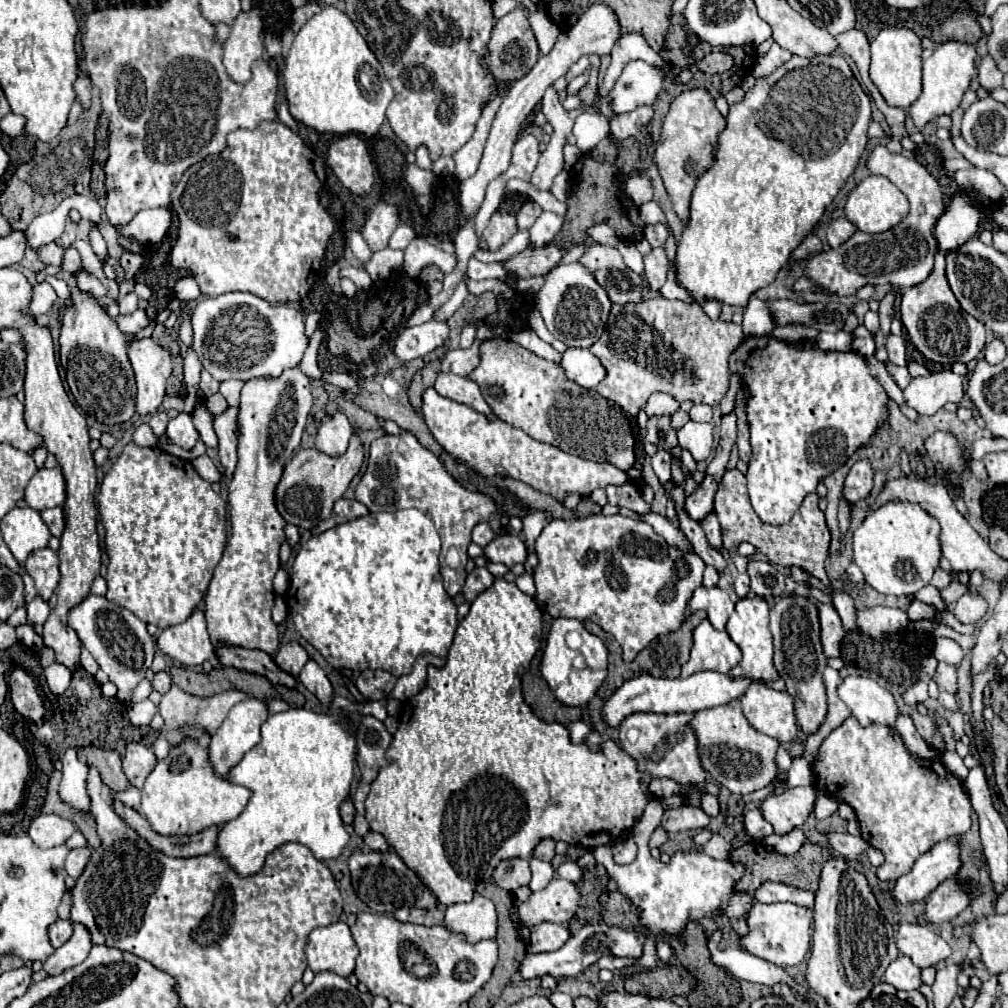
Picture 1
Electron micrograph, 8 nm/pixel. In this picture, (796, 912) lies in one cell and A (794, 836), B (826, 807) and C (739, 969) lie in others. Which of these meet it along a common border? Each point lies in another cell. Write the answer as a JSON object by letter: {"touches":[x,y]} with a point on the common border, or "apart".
{"A":"apart","B":"apart","C":{"touches":[760,957]}}

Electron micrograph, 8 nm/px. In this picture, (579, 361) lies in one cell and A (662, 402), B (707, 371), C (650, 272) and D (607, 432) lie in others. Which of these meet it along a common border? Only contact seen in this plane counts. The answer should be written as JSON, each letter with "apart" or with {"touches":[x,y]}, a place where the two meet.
{"A":"apart","B":{"touches":[601,364]},"C":"apart","D":{"touches":[574,380]}}

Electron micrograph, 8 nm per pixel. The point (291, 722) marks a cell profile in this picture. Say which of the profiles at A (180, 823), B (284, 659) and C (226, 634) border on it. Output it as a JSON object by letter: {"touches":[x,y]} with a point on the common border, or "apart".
{"A":{"touches":[247,801]},"B":"apart","C":"apart"}

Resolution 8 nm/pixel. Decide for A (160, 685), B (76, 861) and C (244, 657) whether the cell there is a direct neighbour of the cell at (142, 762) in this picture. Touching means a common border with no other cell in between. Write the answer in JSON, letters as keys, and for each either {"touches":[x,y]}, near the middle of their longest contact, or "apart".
{"A":"apart","B":"apart","C":"apart"}

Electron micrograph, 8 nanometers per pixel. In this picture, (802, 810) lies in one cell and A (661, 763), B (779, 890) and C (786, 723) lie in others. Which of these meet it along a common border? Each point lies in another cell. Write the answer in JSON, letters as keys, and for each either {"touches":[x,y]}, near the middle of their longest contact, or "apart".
{"A":"apart","B":"apart","C":"apart"}

